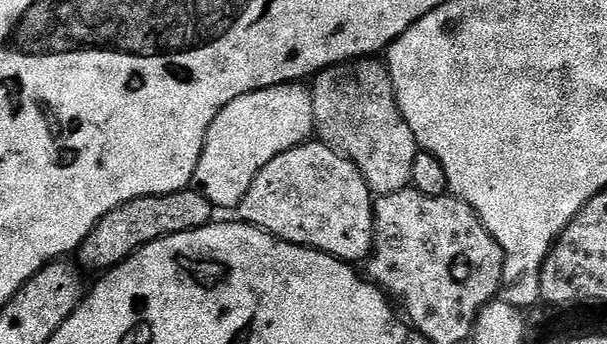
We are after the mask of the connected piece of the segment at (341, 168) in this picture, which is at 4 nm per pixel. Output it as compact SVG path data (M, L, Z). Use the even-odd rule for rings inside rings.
M307 142L292 150L284 150L284 154L276 154L276 158L272 158L272 162L268 162L268 166L256 174L252 186L248 186L248 194L244 194L237 206L236 216L242 223L271 232L281 240L327 252L338 260L362 262L374 248L375 199L364 174L360 174L348 157L327 144Z

